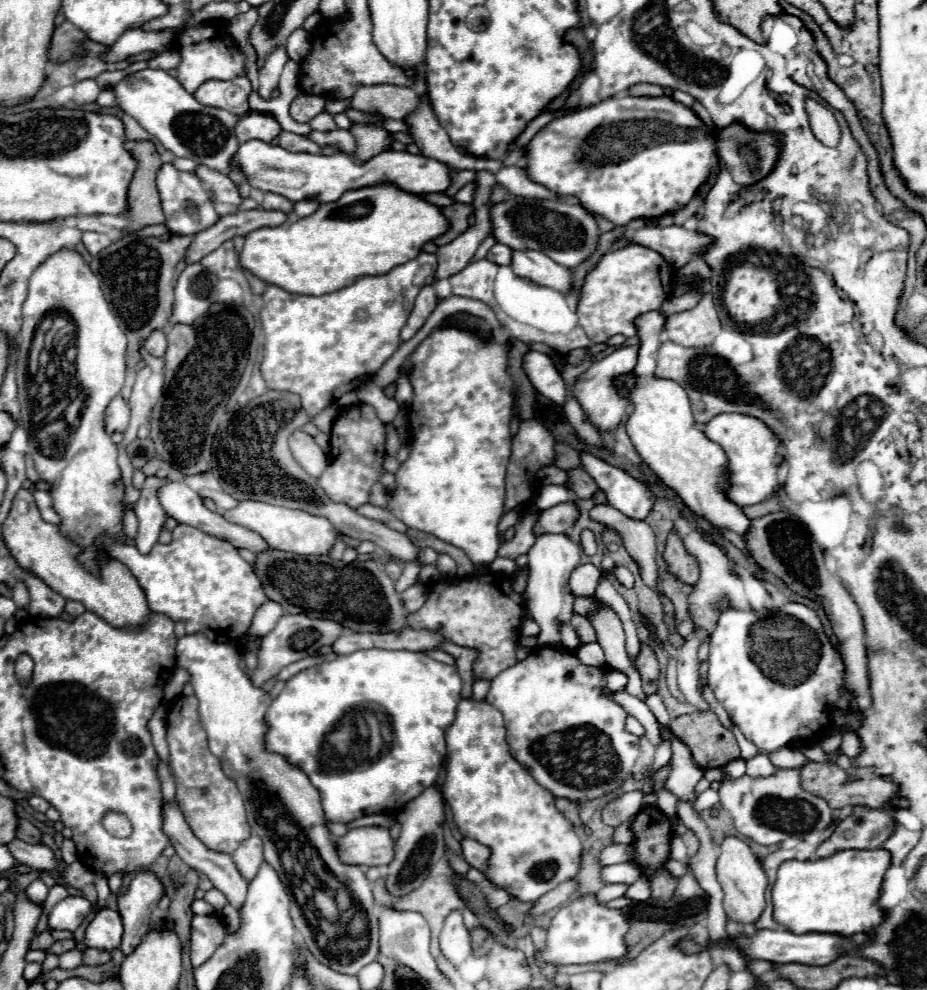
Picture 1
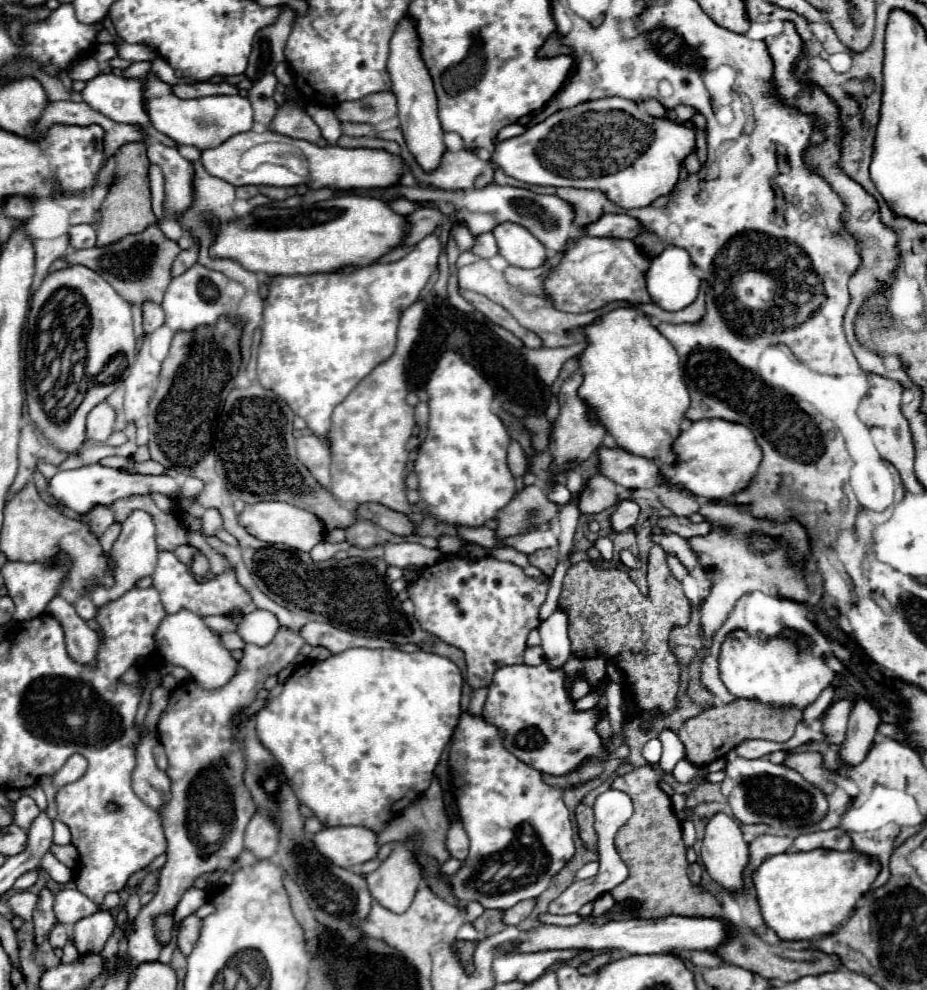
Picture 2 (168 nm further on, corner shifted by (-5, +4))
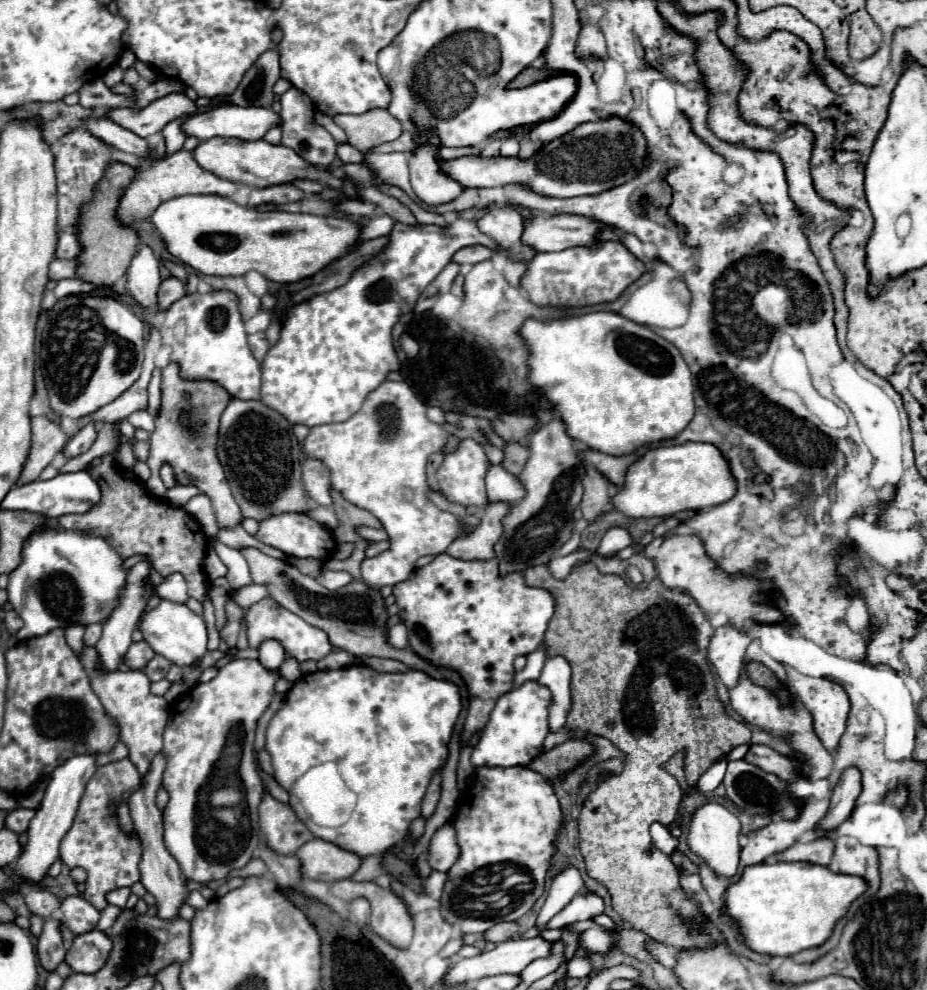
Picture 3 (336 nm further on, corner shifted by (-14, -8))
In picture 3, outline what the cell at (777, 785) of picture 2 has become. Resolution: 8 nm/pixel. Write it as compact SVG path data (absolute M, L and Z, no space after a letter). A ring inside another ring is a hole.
M746 760L728 762L728 768L726 768L722 784L726 786L728 798L738 808L742 808L748 814L768 814L772 820L796 818L796 814L798 814L800 800L796 800L796 798L792 798L792 796L786 794L786 782L780 780L778 776L774 776L774 774L762 772L758 766L748 764Z

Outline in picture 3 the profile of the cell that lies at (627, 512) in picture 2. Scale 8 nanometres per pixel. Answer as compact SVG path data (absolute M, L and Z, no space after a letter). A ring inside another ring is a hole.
M616 526L604 534L604 538L600 540L600 546L596 548L596 554L602 558L610 558L610 556L616 556L616 552L624 550L630 544L632 544L632 536L628 534L628 530Z

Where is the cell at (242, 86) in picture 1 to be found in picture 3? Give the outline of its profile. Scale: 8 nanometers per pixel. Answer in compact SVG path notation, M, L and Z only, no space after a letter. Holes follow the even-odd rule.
M170 94L158 100L152 100L146 108L106 108L104 114L114 120L118 126L134 132L140 138L160 132L168 122L194 114L194 102L184 94Z

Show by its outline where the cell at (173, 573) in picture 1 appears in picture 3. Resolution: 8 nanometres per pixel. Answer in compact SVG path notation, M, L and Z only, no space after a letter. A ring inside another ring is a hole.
M170 574L166 578L166 582L162 582L156 588L156 594L160 598L172 600L172 602L186 602L188 600L188 592L186 592L186 580L182 574Z

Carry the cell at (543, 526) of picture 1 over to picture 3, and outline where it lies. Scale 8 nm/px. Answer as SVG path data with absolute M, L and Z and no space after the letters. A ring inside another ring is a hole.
M498 502L488 504L482 510L480 524L470 528L468 534L458 536L446 554L458 558L458 560L490 560L494 558L492 546L502 536L502 516L508 512L510 504Z

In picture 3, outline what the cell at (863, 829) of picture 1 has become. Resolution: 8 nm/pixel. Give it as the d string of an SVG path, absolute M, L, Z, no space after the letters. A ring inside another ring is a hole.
M816 838L812 842L796 842L788 850L776 854L776 860L782 862L812 862L812 864L828 864L834 852L834 842L828 838Z

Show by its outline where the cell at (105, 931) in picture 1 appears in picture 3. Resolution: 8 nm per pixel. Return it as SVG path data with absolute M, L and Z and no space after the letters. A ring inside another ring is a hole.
M92 930L74 938L74 944L66 952L64 962L72 968L72 972L94 974L98 972L98 968L106 964L110 950L112 950L110 938L100 930Z

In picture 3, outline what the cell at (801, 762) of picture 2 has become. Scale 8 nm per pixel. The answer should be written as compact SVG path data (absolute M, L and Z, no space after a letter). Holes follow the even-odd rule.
M752 744L744 756L746 762L762 768L764 772L770 772L782 780L794 780L800 776L800 768L792 764L790 758L778 754L776 750L760 744Z

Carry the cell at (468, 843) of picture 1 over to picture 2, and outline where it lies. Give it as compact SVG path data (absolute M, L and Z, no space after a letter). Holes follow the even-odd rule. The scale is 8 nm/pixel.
M457 820L451 822L449 836L447 836L447 848L449 848L451 856L457 860L465 860L469 856L469 838Z

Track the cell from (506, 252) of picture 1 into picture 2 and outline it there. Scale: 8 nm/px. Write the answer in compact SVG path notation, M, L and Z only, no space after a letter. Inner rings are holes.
M479 234L475 246L471 248L479 258L493 258L499 254L497 240L493 240L493 234Z

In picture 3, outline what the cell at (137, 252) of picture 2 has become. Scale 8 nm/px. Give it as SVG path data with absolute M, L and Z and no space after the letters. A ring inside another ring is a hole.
M52 260L50 262L50 280L62 280L76 276L76 260Z

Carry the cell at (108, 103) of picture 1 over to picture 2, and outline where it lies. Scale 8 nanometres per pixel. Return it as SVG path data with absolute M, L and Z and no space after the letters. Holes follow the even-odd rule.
M99 74L99 76L95 76L93 80L87 82L87 86L85 86L85 90L81 92L81 96L83 96L83 100L85 100L93 110L97 110L97 112L109 116L111 120L115 120L115 122L127 122L127 124L141 124L141 126L145 126L145 130L149 132L149 136L151 136L153 140L159 140L161 144L165 144L165 146L169 146L169 148L177 148L177 142L175 142L175 140L171 140L171 138L159 134L159 132L151 126L151 122L149 122L149 118L147 118L147 114L145 114L145 110L143 110L141 82L137 82L137 80L133 80L133 78L121 78L121 76L115 76L115 74Z

